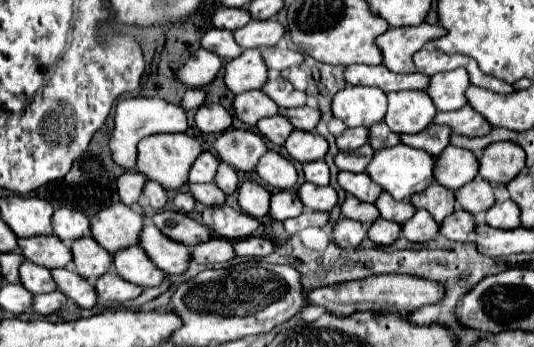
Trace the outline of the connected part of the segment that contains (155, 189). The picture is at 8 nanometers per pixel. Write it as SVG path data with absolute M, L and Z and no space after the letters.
M149 180L149 182L145 184L145 190L143 190L143 192L145 192L145 196L149 198L151 208L155 208L155 210L165 208L165 204L167 204L167 190L165 190L161 184Z

